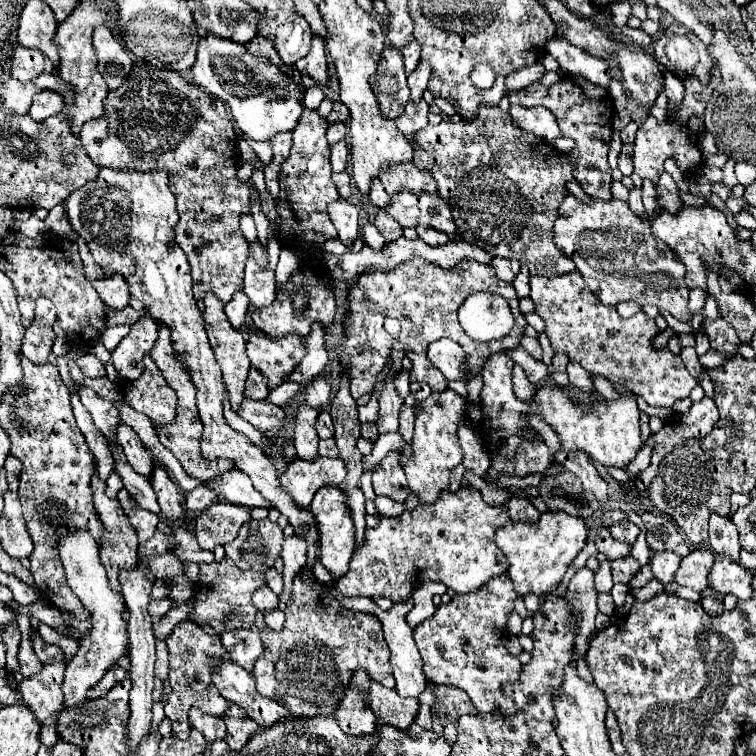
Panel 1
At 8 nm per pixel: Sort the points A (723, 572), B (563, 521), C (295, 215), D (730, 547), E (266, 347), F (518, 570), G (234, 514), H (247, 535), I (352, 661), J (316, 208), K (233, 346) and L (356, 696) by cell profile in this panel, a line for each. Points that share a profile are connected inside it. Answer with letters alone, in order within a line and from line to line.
A
B F
C J
D
E
G
H
I
K
L

